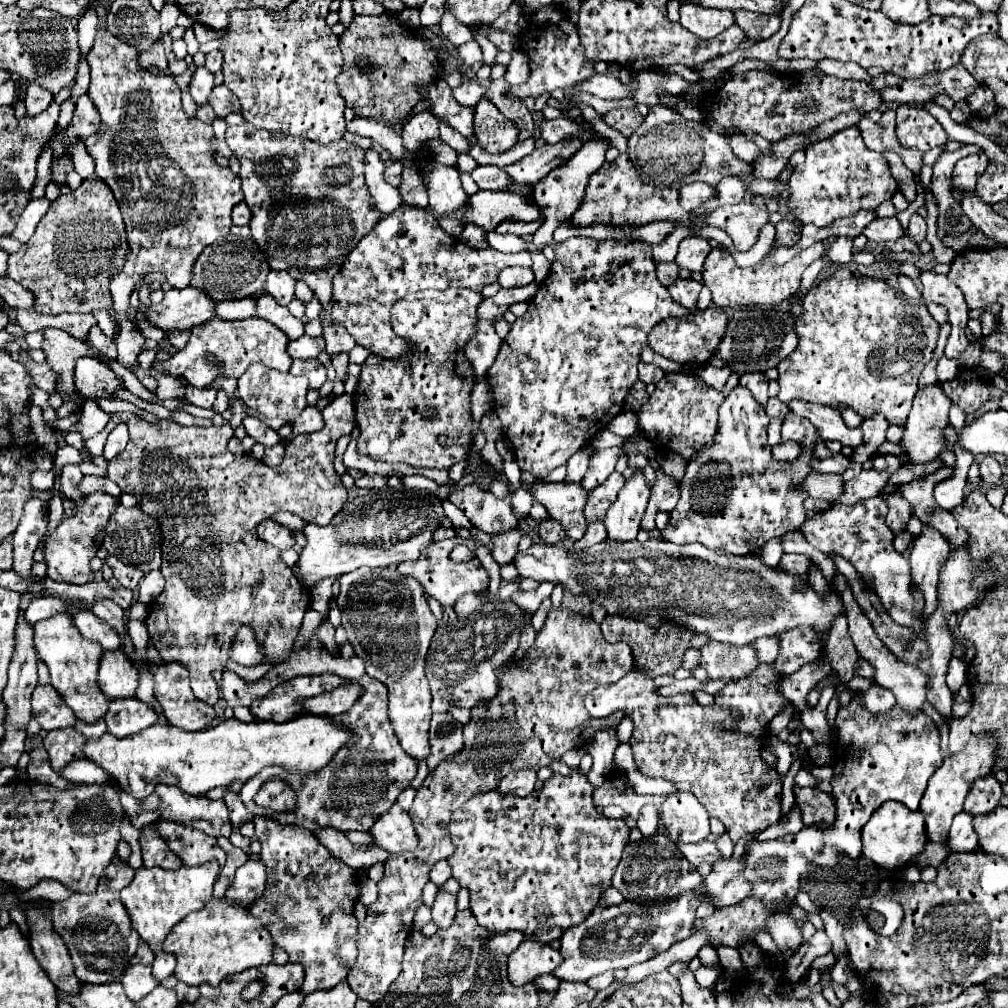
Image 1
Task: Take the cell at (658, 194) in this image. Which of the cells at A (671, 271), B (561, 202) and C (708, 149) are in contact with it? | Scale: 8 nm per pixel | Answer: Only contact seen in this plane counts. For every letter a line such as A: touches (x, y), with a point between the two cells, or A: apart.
A: apart
B: touches (586, 188)
C: touches (642, 178)

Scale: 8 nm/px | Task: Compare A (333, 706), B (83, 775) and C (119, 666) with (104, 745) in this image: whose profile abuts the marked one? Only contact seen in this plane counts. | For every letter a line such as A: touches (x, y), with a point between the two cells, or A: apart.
A: touches (315, 714)
B: touches (98, 766)
C: apart

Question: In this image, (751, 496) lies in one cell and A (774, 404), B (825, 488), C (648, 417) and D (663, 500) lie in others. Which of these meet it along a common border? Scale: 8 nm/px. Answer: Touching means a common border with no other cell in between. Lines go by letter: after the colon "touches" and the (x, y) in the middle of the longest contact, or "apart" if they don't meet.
A: touches (766, 414)
B: touches (803, 481)
C: touches (715, 433)
D: touches (678, 498)

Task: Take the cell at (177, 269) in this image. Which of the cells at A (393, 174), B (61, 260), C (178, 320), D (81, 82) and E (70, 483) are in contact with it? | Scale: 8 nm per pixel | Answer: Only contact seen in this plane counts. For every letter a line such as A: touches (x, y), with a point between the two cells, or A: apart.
A: apart
B: touches (125, 232)
C: touches (181, 288)
D: touches (89, 75)
E: apart

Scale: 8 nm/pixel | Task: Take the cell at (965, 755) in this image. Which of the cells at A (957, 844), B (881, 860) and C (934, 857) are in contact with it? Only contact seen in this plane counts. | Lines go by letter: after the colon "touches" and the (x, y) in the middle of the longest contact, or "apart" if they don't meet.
A: touches (950, 825)
B: touches (924, 825)
C: touches (936, 842)

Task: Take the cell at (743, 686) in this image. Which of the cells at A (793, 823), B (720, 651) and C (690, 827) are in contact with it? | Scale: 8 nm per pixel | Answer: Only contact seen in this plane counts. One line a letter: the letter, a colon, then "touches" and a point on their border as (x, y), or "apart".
A: touches (767, 827)
B: touches (747, 675)
C: touches (696, 799)

